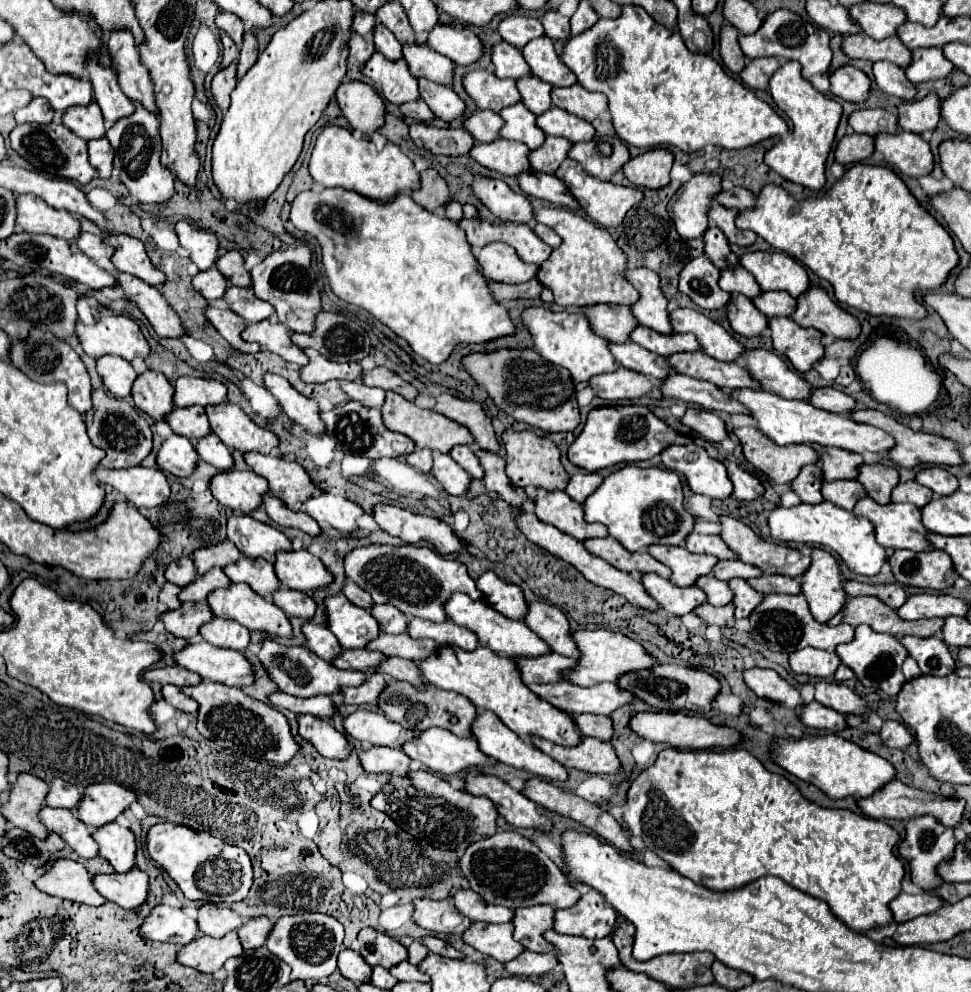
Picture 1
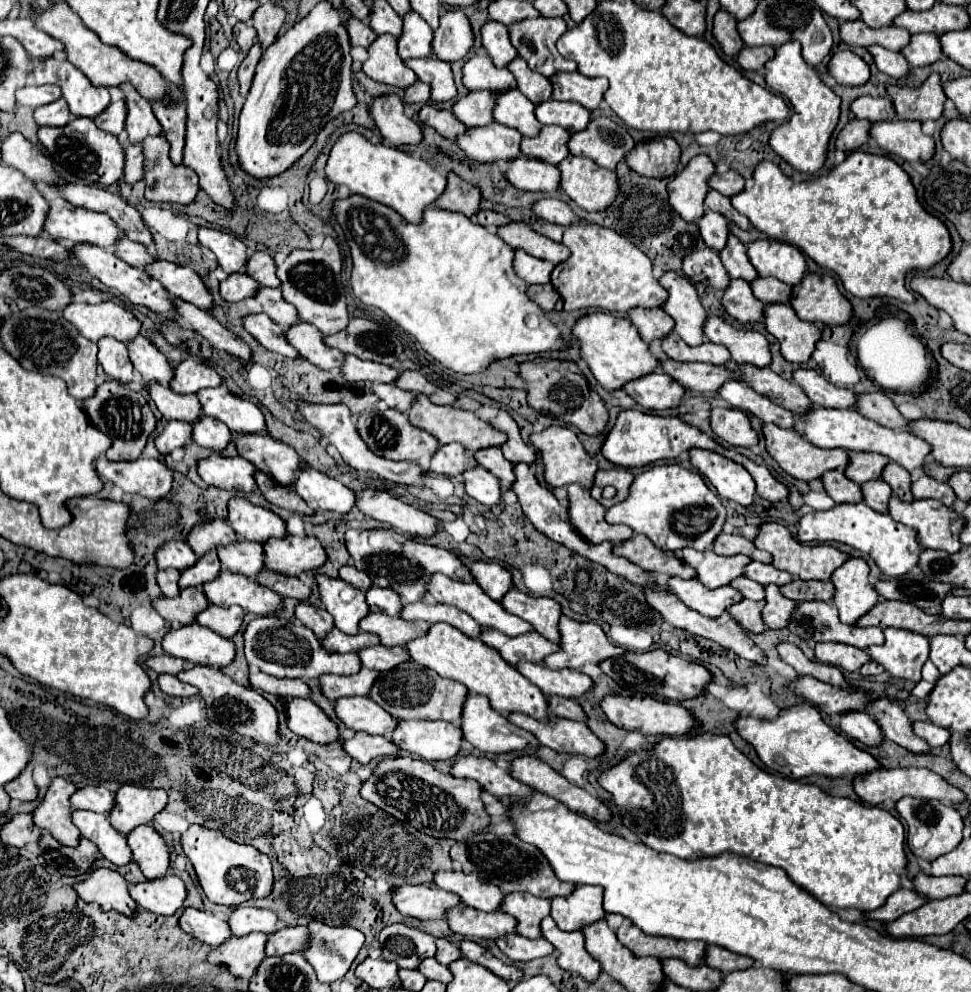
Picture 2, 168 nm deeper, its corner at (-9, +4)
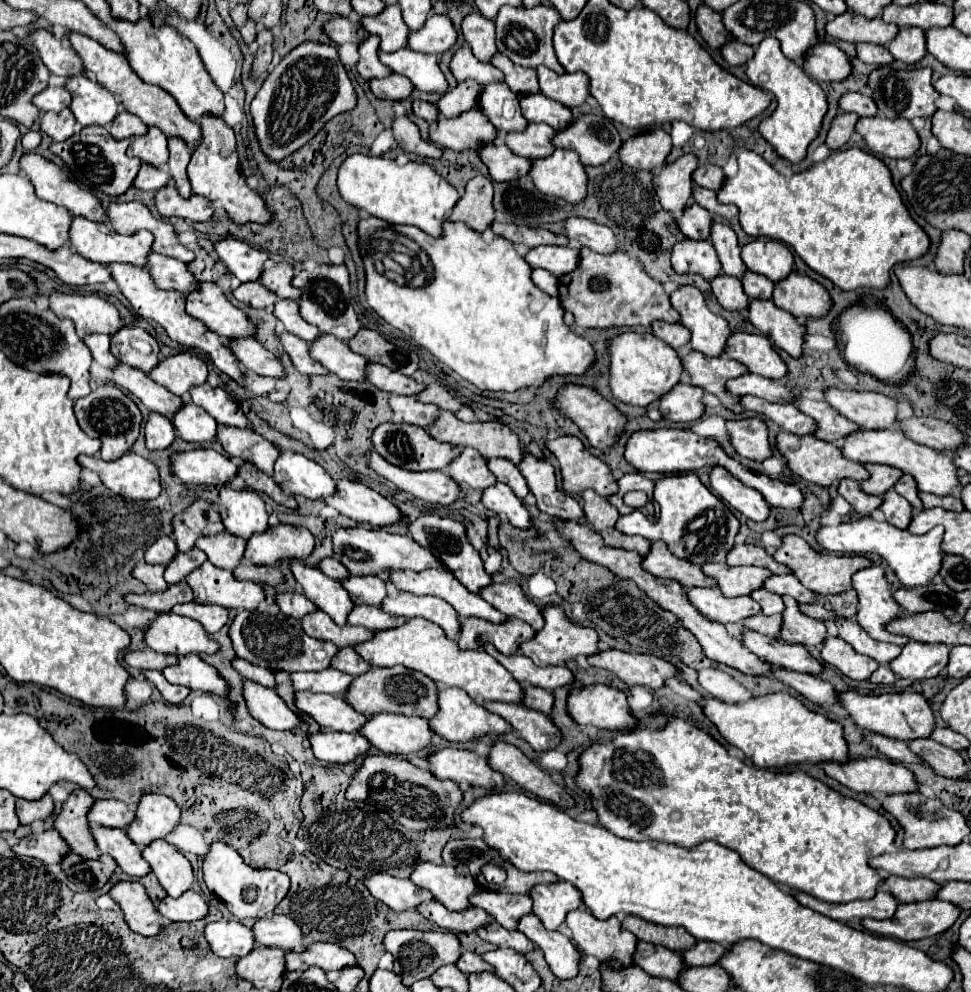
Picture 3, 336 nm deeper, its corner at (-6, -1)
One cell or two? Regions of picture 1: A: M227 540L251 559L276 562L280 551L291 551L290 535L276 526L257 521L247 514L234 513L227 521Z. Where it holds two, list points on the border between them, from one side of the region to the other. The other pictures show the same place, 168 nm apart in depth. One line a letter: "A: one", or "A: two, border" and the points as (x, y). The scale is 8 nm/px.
A: one

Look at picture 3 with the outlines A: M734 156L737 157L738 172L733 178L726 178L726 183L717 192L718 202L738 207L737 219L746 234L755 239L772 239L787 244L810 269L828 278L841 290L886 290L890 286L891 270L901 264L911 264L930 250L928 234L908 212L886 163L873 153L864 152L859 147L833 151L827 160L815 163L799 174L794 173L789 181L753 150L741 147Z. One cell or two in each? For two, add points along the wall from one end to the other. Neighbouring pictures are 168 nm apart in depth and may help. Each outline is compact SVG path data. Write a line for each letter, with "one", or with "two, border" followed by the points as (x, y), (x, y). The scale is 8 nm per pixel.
A: one

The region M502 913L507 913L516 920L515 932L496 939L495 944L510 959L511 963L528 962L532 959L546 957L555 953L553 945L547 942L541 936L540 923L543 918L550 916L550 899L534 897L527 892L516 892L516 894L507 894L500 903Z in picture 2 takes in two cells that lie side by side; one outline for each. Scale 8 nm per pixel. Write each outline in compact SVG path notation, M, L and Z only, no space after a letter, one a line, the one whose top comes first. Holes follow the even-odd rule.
M527 892L507 894L500 903L502 913L507 913L516 920L515 933L529 939L542 937L540 923L550 916L550 899L534 897Z
M518 933L496 939L497 947L510 959L511 963L528 962L555 953L553 945L543 937L529 939Z

